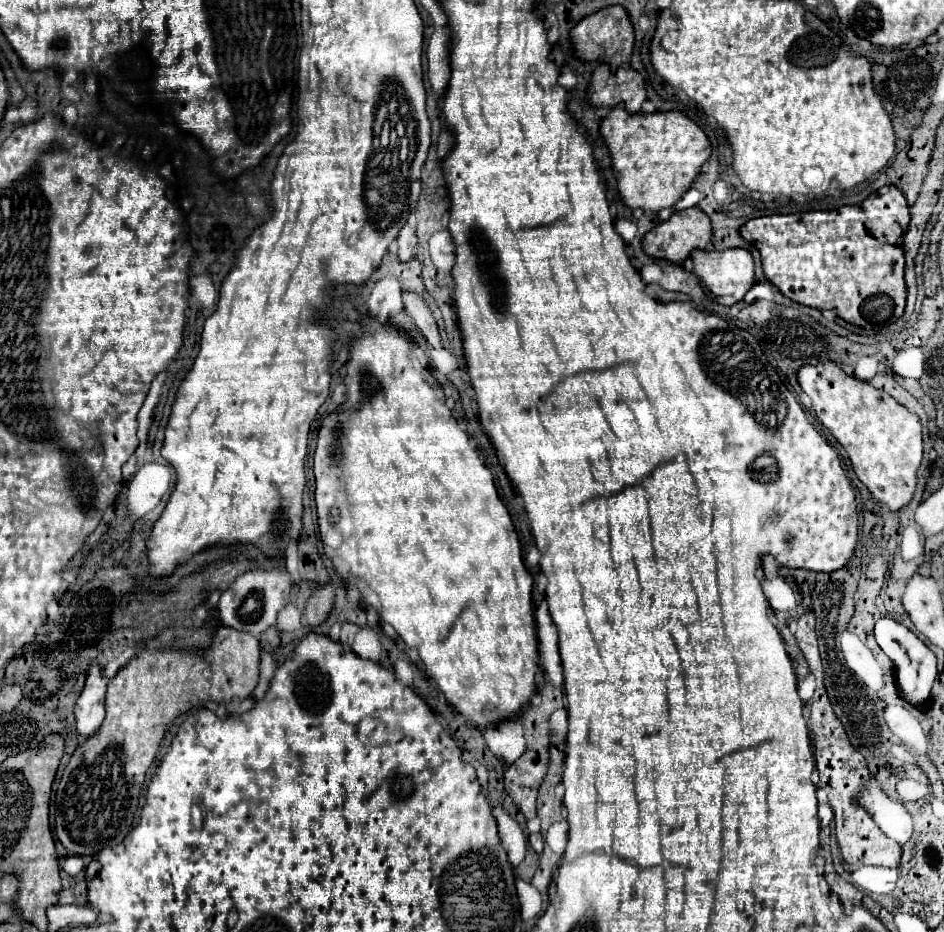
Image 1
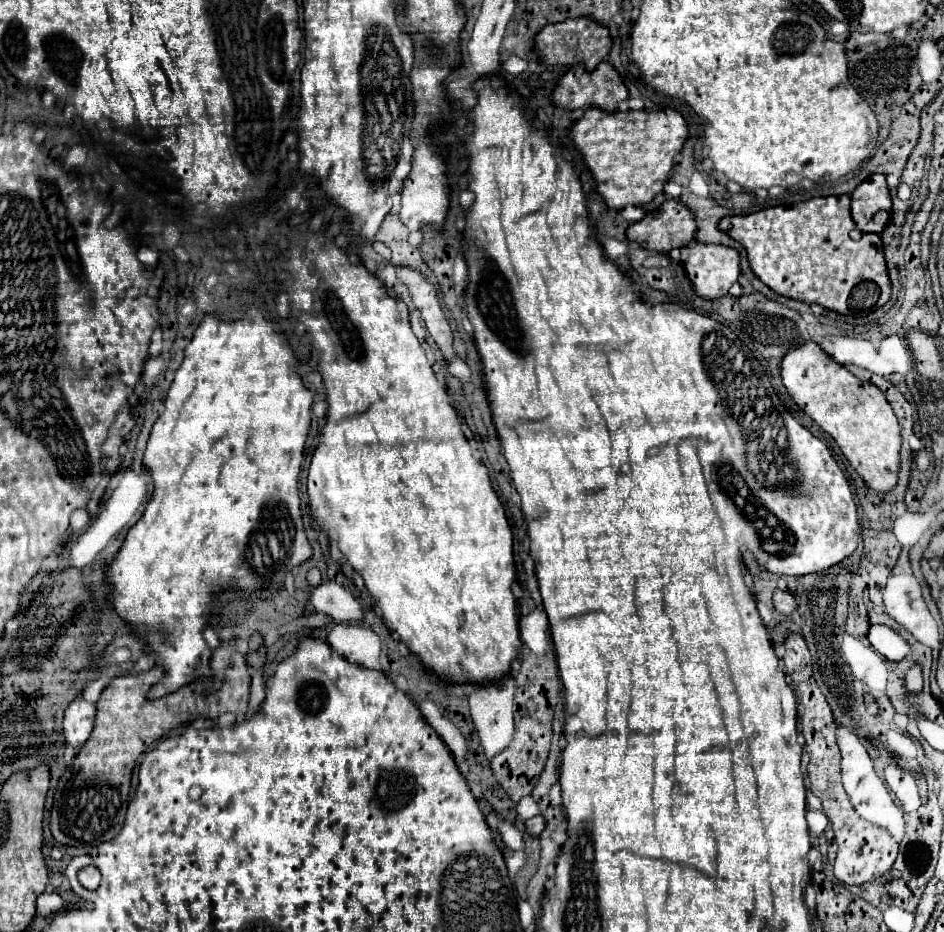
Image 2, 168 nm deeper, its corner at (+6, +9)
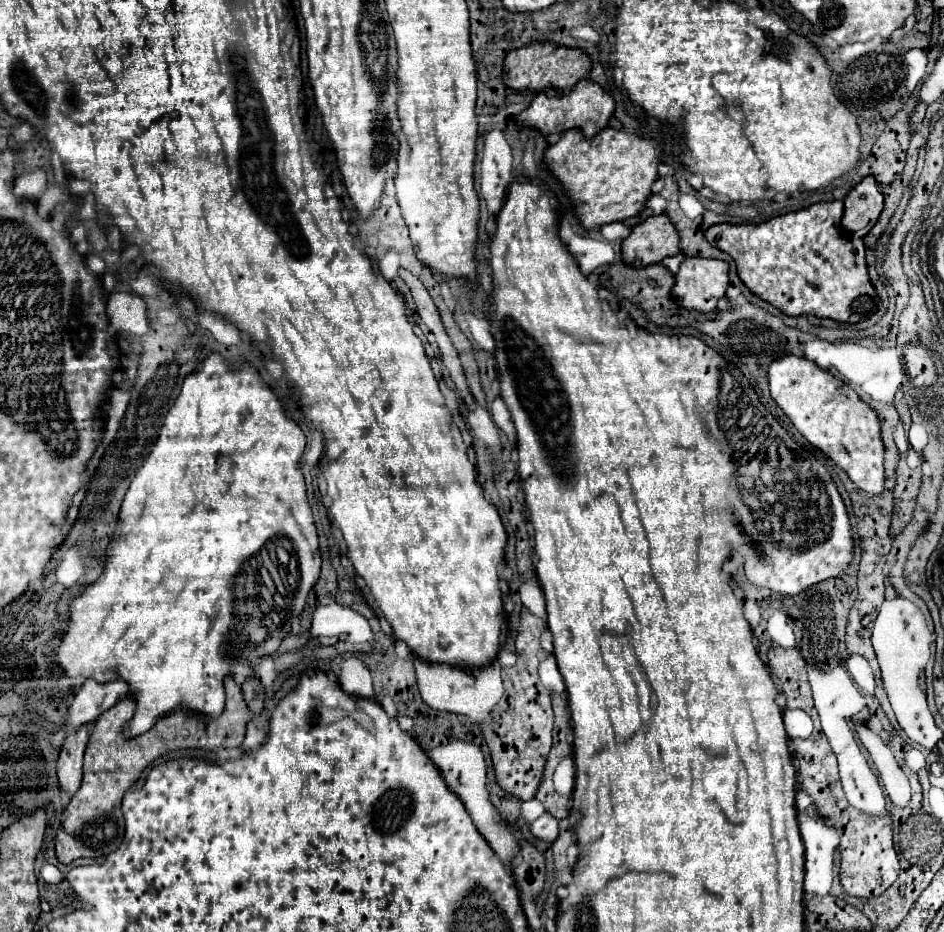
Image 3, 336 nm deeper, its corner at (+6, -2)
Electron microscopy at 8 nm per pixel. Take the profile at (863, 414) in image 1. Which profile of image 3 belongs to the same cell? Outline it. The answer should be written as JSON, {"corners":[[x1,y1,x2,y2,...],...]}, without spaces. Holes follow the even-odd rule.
{"corners":[[785,355,767,369,767,381,773,401,783,409,795,429,829,459,833,459,849,479,865,493,877,495,883,489,883,455,881,429,877,413,863,403,857,393,829,371,797,355]]}

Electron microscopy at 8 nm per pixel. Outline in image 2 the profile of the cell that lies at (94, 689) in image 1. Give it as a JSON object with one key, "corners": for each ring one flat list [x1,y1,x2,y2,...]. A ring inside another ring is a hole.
{"corners":[[77,694,75,700,67,706,63,720,65,740,75,748,75,752,79,752,79,748,91,736,93,720,95,720,95,704,83,700,83,694]]}

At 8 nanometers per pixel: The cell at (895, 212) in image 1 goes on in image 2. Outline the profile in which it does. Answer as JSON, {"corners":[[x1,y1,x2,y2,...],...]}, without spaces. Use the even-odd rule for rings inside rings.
{"corners":[[873,174,869,176,861,186,855,188,855,192,851,194,851,208,853,208,853,214,857,212,889,212,891,214,891,194,889,194,889,188,887,188,887,182,885,182,885,176,883,174]]}

